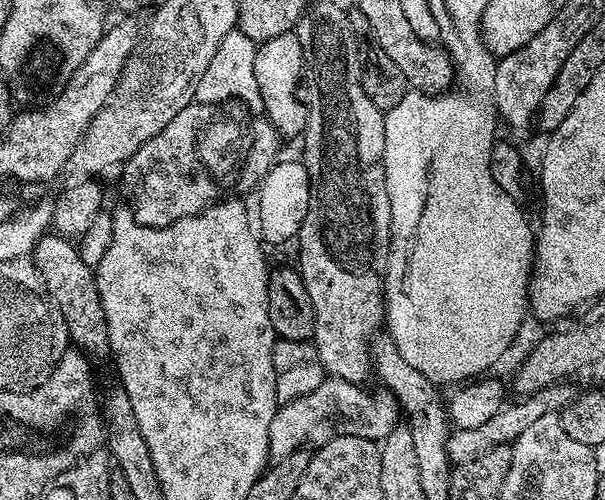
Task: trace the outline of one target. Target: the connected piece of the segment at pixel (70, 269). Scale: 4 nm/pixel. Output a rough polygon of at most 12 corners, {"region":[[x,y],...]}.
{"region":[[60,235],[31,254],[70,342],[108,354],[95,273]]}

